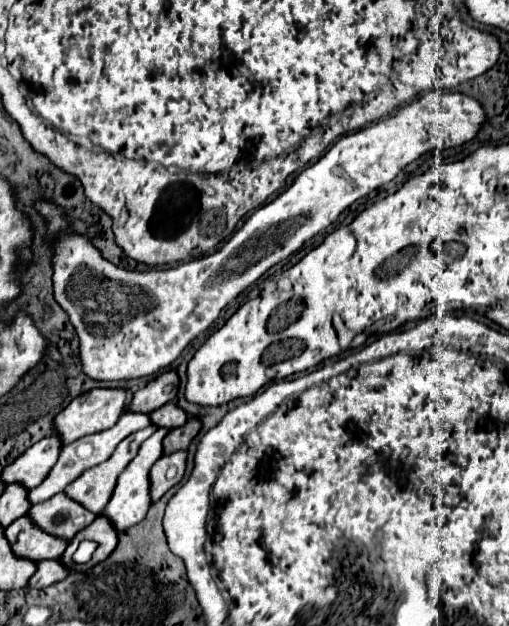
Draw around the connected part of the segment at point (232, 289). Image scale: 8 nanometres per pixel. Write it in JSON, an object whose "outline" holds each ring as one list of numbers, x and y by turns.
{"outline":[[428,92,412,104,402,106,394,116,380,120,378,124,370,124,354,134,342,136,316,164,302,170,288,190,278,194,270,204,254,210,252,216,246,218,242,228,224,246,212,254,178,264,174,268,148,272,124,270,104,260,102,254,84,236,70,232,60,236,56,242,52,276,54,298,68,312,70,322,80,336,82,370,94,380,130,380,164,370,200,332,204,332,220,316,220,310,226,304,230,304,240,292,254,284,268,268,300,250,306,240,330,226,354,200,390,182,404,166,414,162,424,152,434,148,460,146,472,140,482,122,484,110,474,98,460,92]]}

